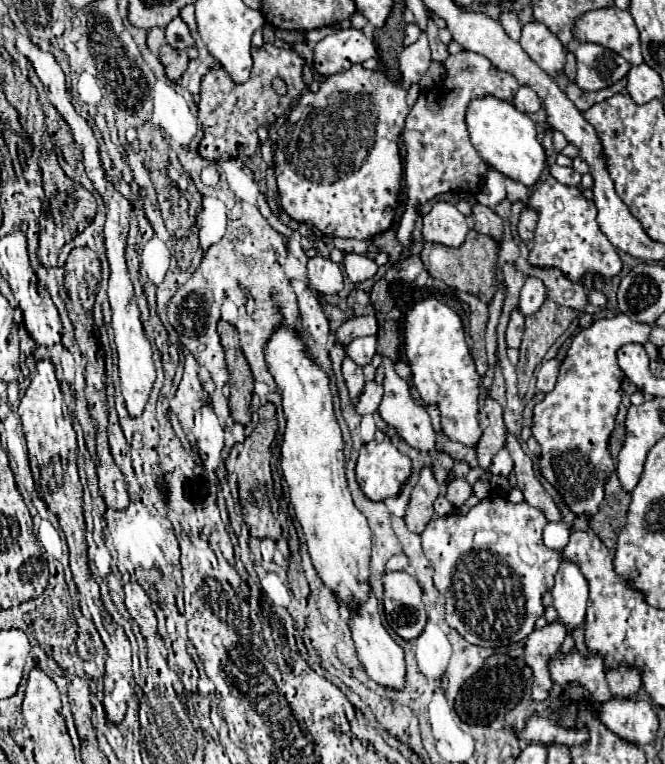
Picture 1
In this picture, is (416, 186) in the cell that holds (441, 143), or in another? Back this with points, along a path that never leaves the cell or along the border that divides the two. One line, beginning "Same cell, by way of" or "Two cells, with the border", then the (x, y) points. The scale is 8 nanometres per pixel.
Same cell, by way of (415, 185)

